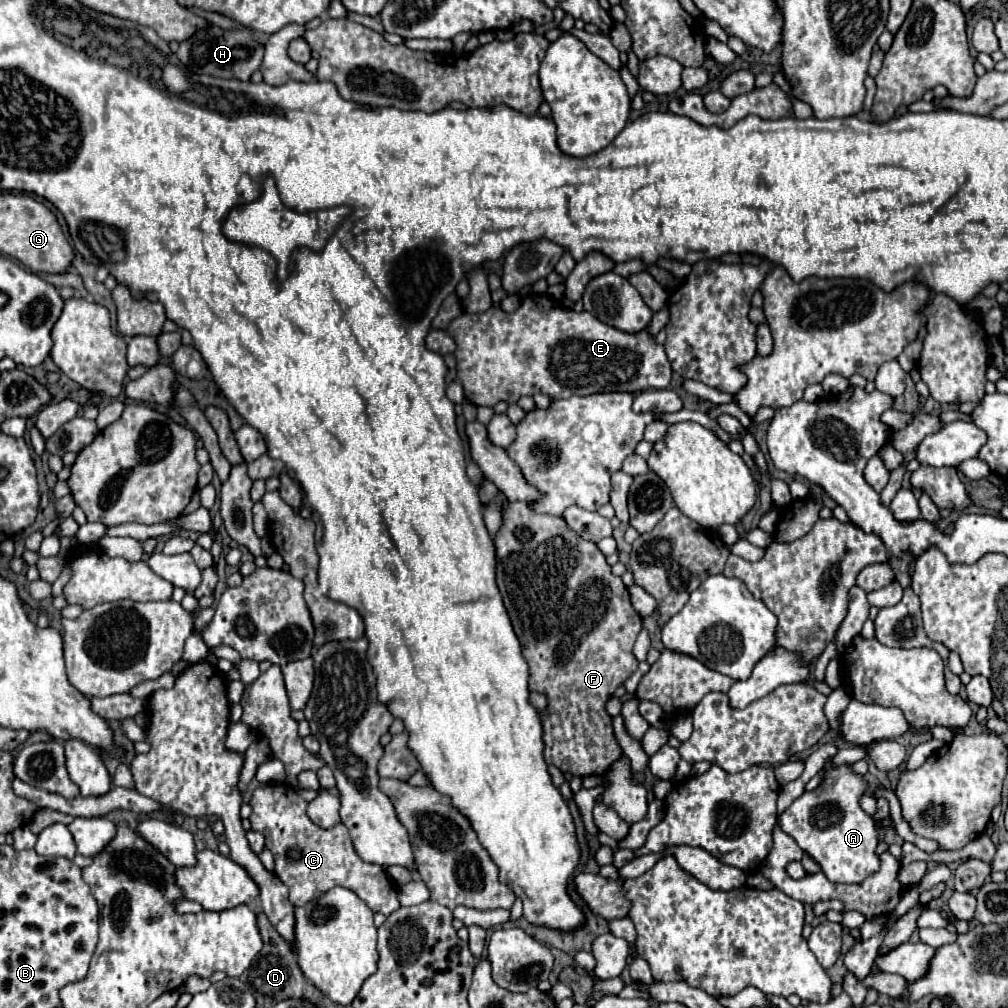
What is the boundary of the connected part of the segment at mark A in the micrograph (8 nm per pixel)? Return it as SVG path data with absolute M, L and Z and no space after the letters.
M827 758L825 766L825 776L821 784L813 792L801 794L781 816L779 816L779 826L783 832L787 832L797 846L807 852L819 866L821 872L831 880L831 882L841 882L841 884L859 884L867 876L879 870L879 856L877 856L877 844L879 844L879 832L875 820L861 808L859 798L867 792L867 780L861 774L855 774L851 764L843 766L833 766L831 758Z

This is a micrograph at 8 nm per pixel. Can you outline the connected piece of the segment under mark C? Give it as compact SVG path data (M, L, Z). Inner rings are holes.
M287 784L259 786L251 800L251 830L265 836L265 844L275 858L275 874L289 888L289 900L293 906L305 906L311 900L321 898L335 886L353 890L373 912L389 916L401 904L397 900L397 888L385 876L383 866L363 862L353 850L353 842L343 824L331 830L321 830L307 816L307 802L293 792Z

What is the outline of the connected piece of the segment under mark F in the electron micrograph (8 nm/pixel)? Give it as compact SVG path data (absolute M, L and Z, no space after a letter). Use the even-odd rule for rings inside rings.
M525 502L507 504L501 530L495 538L495 548L497 586L521 642L523 658L531 668L529 690L549 698L543 716L545 760L561 772L571 772L575 776L603 776L609 766L623 756L613 734L611 716L605 712L605 704L639 664L633 656L633 644L643 622L631 606L627 586L619 576L613 576L611 566L595 542L575 534L563 518L537 514Z

